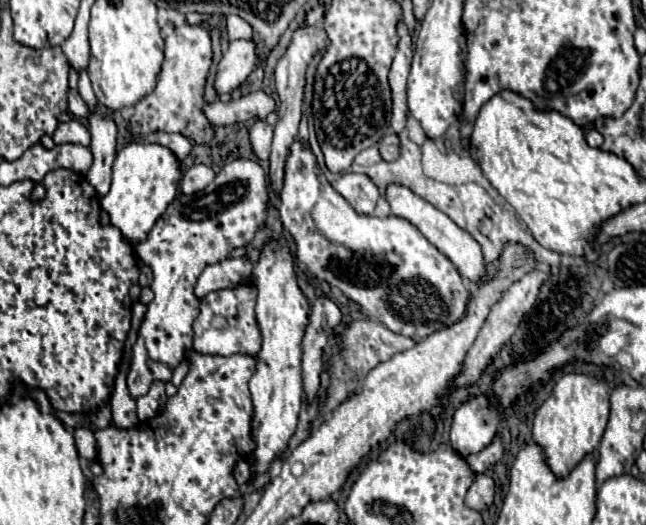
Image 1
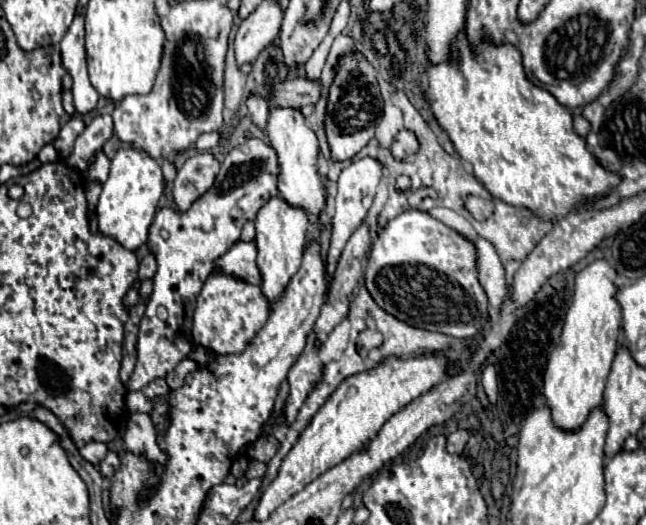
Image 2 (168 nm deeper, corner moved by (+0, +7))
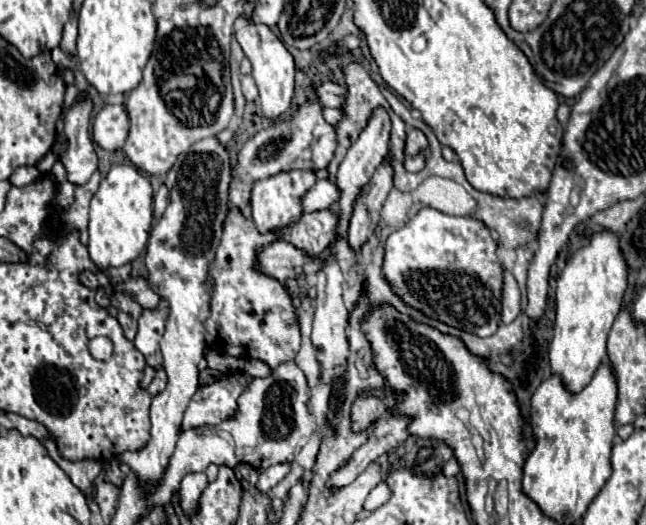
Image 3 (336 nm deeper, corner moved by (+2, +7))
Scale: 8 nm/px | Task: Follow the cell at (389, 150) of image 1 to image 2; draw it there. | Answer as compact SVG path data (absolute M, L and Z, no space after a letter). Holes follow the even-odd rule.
M401 129L401 133L395 137L391 145L391 151L393 151L393 157L399 161L405 161L409 155L415 155L419 151L419 141L415 133L409 129Z

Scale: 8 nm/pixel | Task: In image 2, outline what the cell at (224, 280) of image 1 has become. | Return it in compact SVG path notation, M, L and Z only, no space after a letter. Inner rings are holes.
M237 241L225 255L215 263L217 271L241 277L253 285L261 285L261 271L257 267L257 245L253 241Z

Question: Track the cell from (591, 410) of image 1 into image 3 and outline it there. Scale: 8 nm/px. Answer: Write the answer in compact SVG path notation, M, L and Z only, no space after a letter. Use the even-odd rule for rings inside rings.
M597 233L587 247L579 249L557 279L557 319L555 337L549 347L551 373L563 377L569 393L583 391L599 365L607 357L607 337L615 317L621 311L627 289L627 265L619 251L617 235Z

